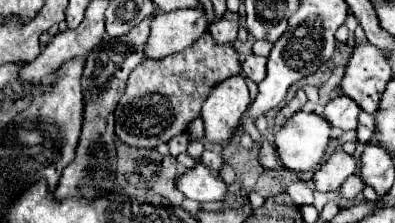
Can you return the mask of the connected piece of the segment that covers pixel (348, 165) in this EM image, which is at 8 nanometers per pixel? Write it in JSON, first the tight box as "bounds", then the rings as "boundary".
{"bounds":[314,150,358,192],"boundary":[[[338,150],[314,172],[314,184],[320,192],[334,192],[346,182],[346,178],[356,174],[356,170],[358,164],[354,156]]]}

